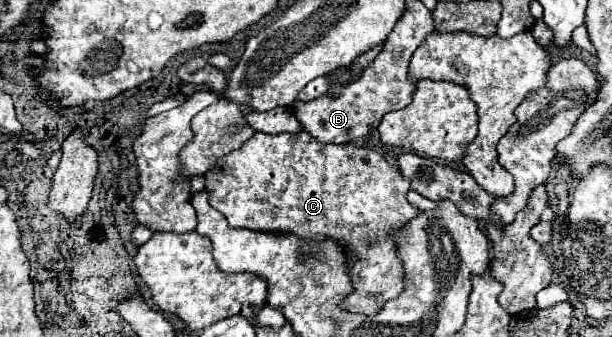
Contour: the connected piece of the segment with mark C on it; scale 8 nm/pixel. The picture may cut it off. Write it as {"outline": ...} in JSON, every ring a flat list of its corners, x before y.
{"outline":[[256,132,252,138,248,138,244,142,244,146,240,146,240,150,234,150,232,154,226,154,224,158,220,158,220,162,216,162,216,168,212,168,206,174,206,190,212,196,212,206,216,210,220,210,232,228,248,228,248,230,266,230,266,232,296,232,302,238,314,238,314,240,322,240,322,238,336,238,340,242,344,242,344,246,348,246,352,250,352,256,356,258,354,268,352,268,352,282,356,286,356,292,352,296,348,296,344,300,344,310,350,312,362,312,362,314,376,314,382,304,390,298,396,298,404,284,402,284,402,276,404,270,400,268,400,260,396,256,396,248,392,246,392,238,390,238,390,230,396,230,400,226,404,226,404,222,412,220,414,216,420,214,420,210,416,210,414,206,408,204,406,200,406,192,410,190,410,182,400,174,400,170,390,164,382,154,378,154,374,148,364,148,364,146,354,146,354,144,320,144,316,142,316,138,312,138,308,132,298,132,298,134,266,134,266,132]]}

